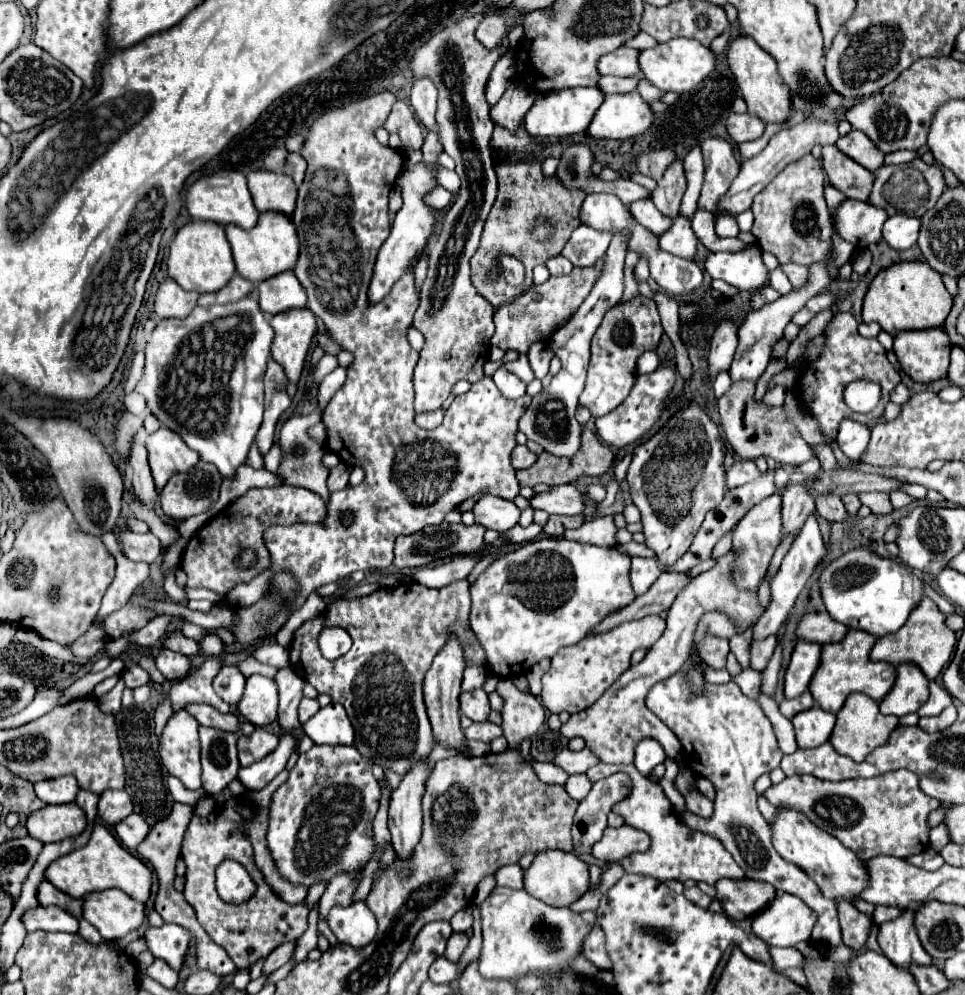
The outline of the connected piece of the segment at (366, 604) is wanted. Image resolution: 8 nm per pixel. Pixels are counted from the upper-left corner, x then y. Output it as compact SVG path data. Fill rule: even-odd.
M412 581L412 585L398 585L398 587L384 587L370 595L358 597L358 599L344 599L338 597L332 603L328 603L326 611L322 615L316 615L310 621L304 621L292 637L292 643L288 647L288 659L290 667L310 685L318 689L318 693L326 693L332 697L332 701L340 701L346 707L346 713L352 721L352 727L356 731L354 747L372 763L380 767L388 767L400 775L412 767L414 761L420 757L424 759L434 749L434 735L432 727L426 715L426 709L422 709L422 679L432 665L434 655L440 651L440 647L446 643L448 633L456 633L464 647L464 659L472 663L484 665L484 651L470 629L468 623L468 609L470 609L470 581L454 581L440 589L430 589L426 585L420 585ZM324 627L342 627L352 637L352 649L338 657L336 661L328 661L322 657L318 649L318 635ZM396 663L402 665L404 677L400 679L394 669Z

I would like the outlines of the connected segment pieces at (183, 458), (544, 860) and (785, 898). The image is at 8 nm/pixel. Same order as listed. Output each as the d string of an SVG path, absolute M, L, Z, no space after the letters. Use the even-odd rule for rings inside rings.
M160 427L156 433L148 435L146 449L148 449L154 485L158 489L162 489L172 475L184 473L200 461L198 453L188 449L182 437L172 433L168 427Z
M544 851L538 853L528 871L524 873L524 889L546 905L556 905L556 907L568 907L570 903L578 901L588 889L590 889L590 875L588 875L588 865L580 861L572 853L560 853L560 851Z
M778 893L778 897L752 921L752 933L768 945L792 947L808 941L816 925L816 913L804 905L796 895Z

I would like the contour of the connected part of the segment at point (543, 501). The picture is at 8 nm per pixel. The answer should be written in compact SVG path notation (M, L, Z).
M556 485L550 491L536 493L530 499L532 509L542 509L548 513L558 515L576 515L582 513L582 509L588 505L588 499L584 491L576 489L574 485Z

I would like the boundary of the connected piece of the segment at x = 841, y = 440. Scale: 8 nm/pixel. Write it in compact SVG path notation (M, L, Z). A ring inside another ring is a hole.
M844 419L840 423L840 429L838 429L838 447L844 451L846 457L850 459L860 459L868 441L870 441L870 427L868 425L860 425L858 421L848 421Z

